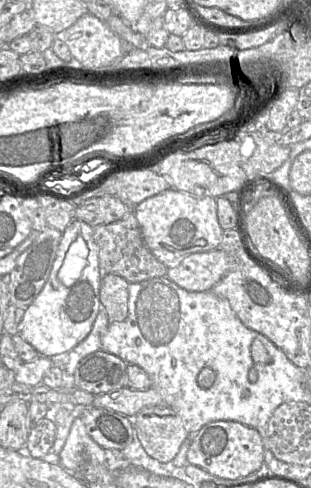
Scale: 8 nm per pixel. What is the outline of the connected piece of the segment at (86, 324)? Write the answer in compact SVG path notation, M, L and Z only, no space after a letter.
M75 219L65 228L49 277L41 292L25 310L23 319L17 327L18 334L32 345L40 356L51 358L71 351L88 336L98 315L101 307L99 299L100 282L104 274L99 267L93 231L93 227Z

